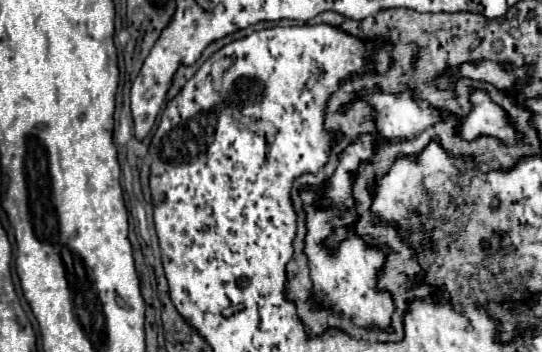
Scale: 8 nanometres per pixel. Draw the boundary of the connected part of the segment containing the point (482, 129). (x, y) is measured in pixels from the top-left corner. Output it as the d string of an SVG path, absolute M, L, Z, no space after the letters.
M473 91L471 101L475 107L473 107L471 115L467 117L467 123L459 131L463 139L471 141L479 135L495 135L507 145L511 145L519 139L513 125L507 121L505 111L499 105L491 103L483 91Z

